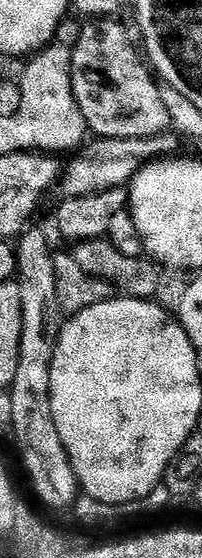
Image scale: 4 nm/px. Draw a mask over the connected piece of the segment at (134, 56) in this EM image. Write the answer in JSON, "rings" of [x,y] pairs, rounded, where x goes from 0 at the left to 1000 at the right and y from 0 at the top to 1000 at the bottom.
{"rings":[[[465,32],[411,41],[406,59],[356,88],[356,161],[416,204],[431,231],[485,247],[713,247],[847,228],[842,206],[782,167],[787,145],[752,134],[728,109],[624,73],[624,57],[564,32]]]}

